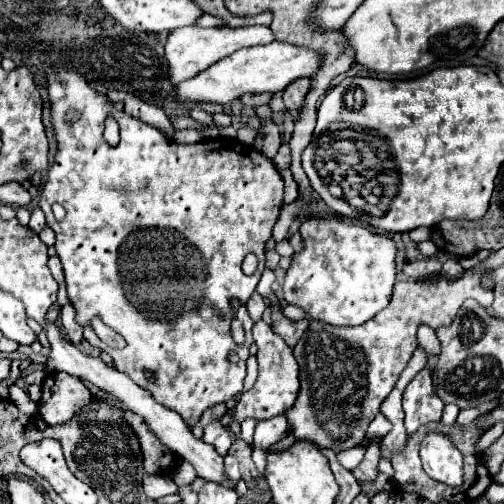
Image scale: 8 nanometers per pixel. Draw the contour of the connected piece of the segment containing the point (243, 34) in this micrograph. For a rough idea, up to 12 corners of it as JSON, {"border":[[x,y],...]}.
{"border":[[266,26],[168,34],[170,84],[180,84],[240,48],[274,42]]}

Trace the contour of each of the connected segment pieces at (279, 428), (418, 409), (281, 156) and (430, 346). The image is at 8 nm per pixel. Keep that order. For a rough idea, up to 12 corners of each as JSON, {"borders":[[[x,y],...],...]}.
{"borders":[[[286,416],[256,424],[252,460],[266,472],[270,446],[288,434]],[[424,366],[404,390],[404,424],[440,422],[444,404]],[[286,142],[272,158],[278,170],[290,166],[290,148]],[[420,326],[416,336],[426,354],[438,354],[440,342],[430,326]]]}

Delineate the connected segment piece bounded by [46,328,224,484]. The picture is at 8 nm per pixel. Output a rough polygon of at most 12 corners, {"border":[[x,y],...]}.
{"border":[[50,328],[46,370],[66,372],[144,418],[148,430],[224,482],[222,456],[180,414],[160,406],[126,374],[80,352]]}

